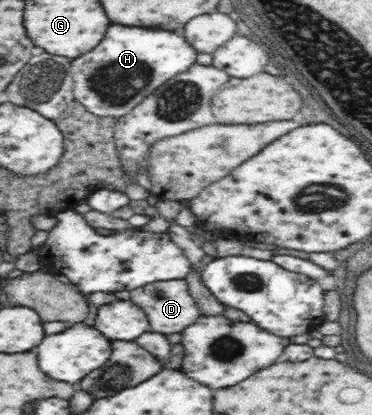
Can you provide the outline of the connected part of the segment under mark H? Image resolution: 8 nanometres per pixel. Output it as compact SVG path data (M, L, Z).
M112 24L92 52L71 59L73 95L95 118L117 120L172 76L187 71L196 63L196 55L191 44L176 32Z

